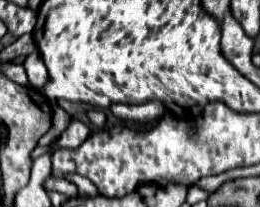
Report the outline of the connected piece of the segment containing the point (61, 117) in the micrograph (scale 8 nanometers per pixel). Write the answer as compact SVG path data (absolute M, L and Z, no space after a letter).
M55 107L55 109L53 109L53 127L39 139L37 145L39 145L39 147L47 147L55 137L61 135L61 131L65 131L69 119L71 119L71 117L69 117L61 107Z

